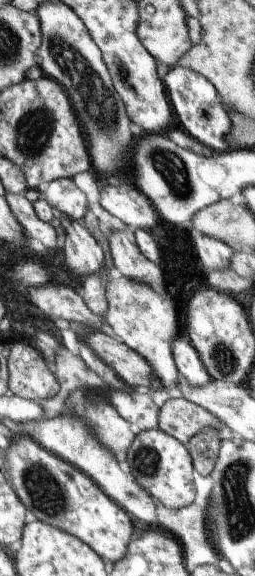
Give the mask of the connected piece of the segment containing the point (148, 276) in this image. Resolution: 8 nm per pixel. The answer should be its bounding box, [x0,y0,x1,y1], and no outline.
[107,228,166,294]

